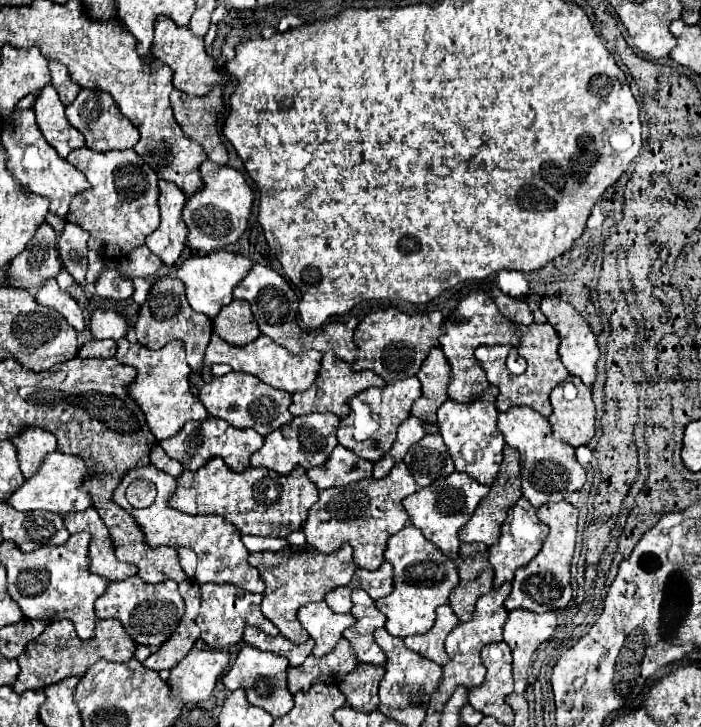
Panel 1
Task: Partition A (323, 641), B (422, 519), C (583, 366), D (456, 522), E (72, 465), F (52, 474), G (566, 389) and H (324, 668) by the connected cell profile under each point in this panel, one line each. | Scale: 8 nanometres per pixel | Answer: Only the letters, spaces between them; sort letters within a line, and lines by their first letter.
A
B D
C
E F
G
H

